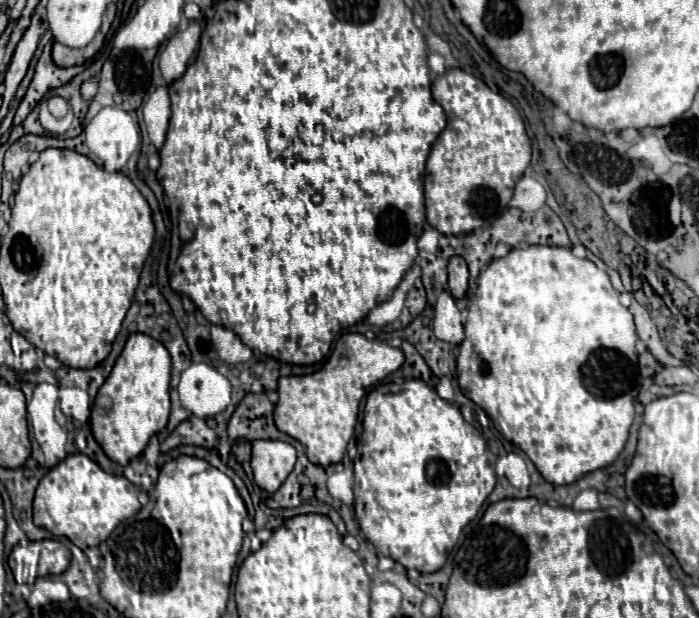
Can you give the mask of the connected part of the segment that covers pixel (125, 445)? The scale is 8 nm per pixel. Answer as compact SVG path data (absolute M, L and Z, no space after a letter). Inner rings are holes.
M132 333L128 337L110 377L96 395L90 415L94 439L112 461L128 465L144 451L150 437L166 427L170 413L170 371L170 355L160 341L144 333Z

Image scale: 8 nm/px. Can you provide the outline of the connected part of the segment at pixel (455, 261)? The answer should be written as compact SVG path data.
M452 257L448 265L448 289L454 299L462 299L468 289L468 267L462 257Z

